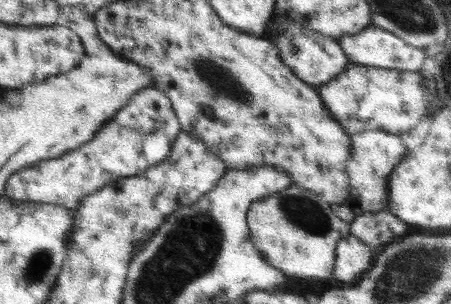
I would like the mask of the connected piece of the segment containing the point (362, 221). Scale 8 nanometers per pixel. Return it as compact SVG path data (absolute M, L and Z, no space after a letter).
M382 210L355 215L354 221L350 223L350 235L373 250L382 249L388 243L394 243L396 239L409 235L410 225L388 210Z

